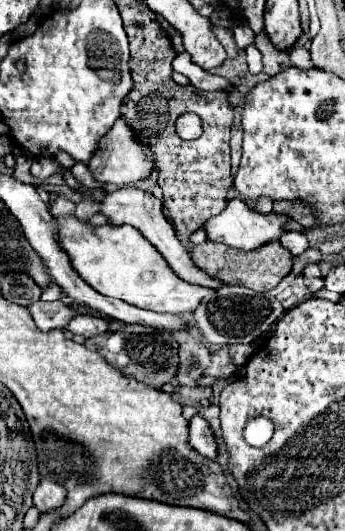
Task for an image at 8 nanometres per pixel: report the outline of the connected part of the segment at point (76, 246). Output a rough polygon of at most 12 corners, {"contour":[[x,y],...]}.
{"contour":[[56,218],[74,270],[100,294],[182,316],[186,284],[130,226]]}

